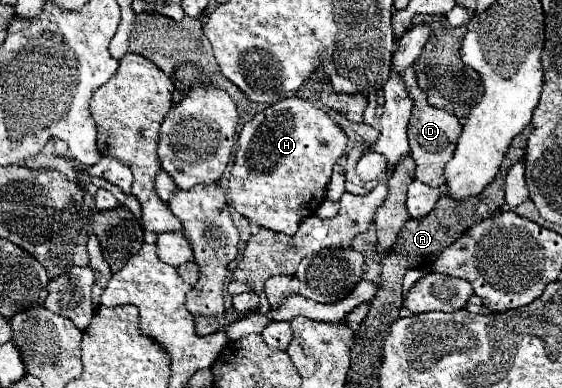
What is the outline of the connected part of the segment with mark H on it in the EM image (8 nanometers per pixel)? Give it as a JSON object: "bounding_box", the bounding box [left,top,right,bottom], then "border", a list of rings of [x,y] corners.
{"bounding_box":[229,97,347,235],"border":[[[289,97],[277,101],[245,123],[229,177],[229,197],[237,213],[259,227],[293,235],[297,225],[313,215],[325,199],[331,169],[345,153],[347,137],[311,101]]]}

